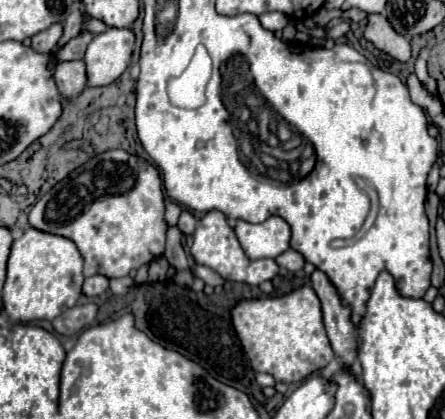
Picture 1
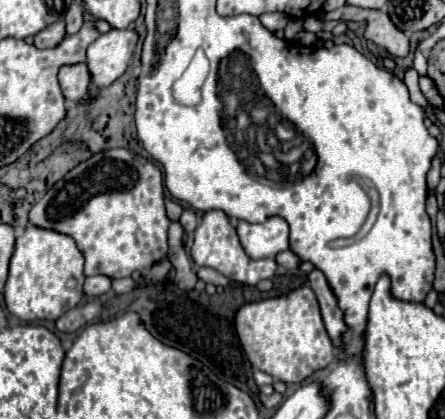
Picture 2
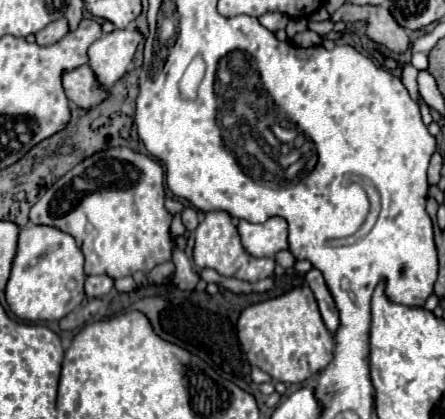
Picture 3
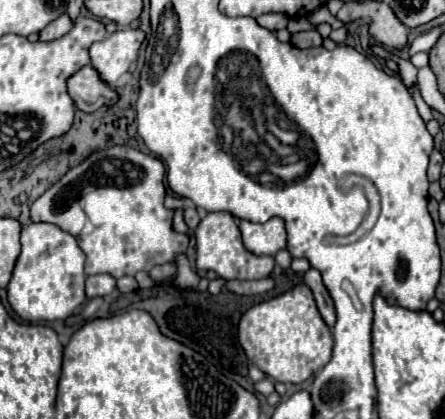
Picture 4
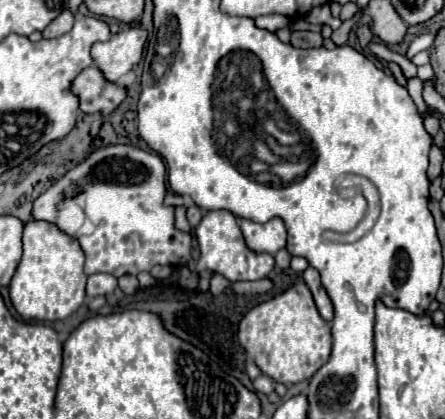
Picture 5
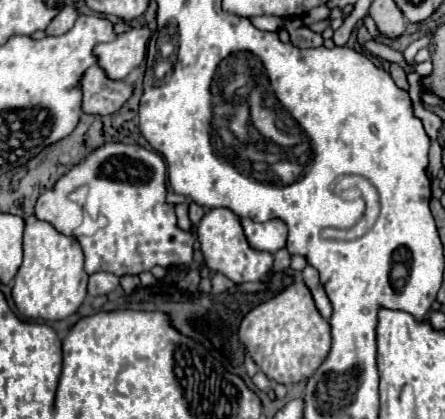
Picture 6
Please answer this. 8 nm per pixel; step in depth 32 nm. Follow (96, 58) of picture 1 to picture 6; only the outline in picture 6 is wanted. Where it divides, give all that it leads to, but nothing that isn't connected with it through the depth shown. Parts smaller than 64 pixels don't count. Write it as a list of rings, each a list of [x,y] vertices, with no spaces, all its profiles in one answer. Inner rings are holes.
[[[134,26],[132,30],[116,36],[112,42],[98,44],[94,48],[94,54],[98,56],[98,64],[114,80],[128,76],[136,66],[142,64],[150,36],[152,36],[150,28]]]

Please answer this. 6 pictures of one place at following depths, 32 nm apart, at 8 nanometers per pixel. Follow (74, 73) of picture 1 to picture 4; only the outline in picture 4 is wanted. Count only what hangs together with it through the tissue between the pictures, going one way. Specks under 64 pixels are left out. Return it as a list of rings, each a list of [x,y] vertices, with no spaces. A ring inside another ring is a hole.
[[[84,66],[68,80],[68,92],[82,112],[96,112],[98,108],[114,106],[120,100],[118,90],[104,82],[92,66]]]

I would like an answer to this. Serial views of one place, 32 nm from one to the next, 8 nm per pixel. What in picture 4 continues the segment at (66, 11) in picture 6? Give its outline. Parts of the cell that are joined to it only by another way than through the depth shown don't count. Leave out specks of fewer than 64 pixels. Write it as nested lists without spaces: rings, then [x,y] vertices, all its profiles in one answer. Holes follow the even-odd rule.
[[[64,12],[62,16],[58,16],[52,24],[48,24],[42,32],[40,32],[40,40],[56,40],[60,36],[64,36],[66,32],[72,30],[72,18]]]

